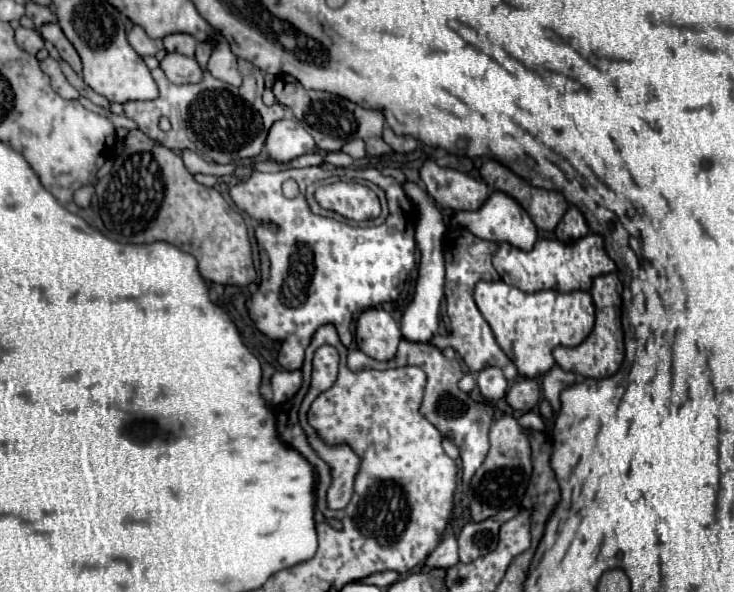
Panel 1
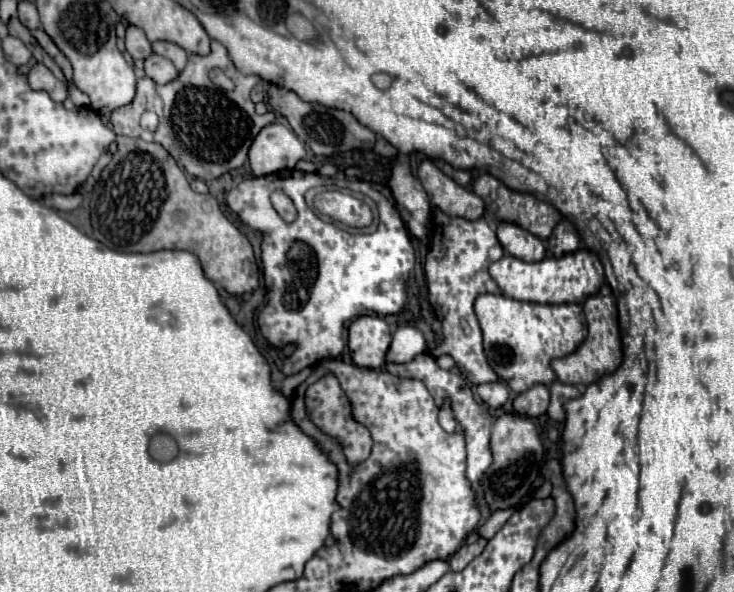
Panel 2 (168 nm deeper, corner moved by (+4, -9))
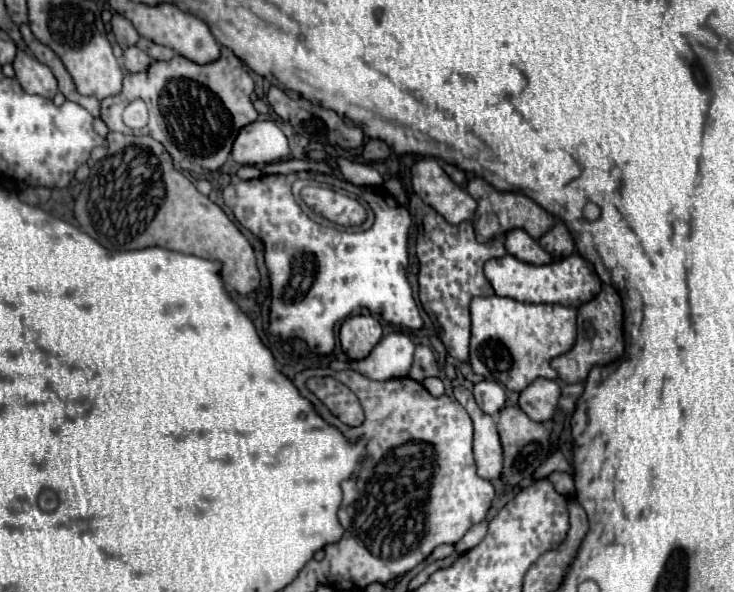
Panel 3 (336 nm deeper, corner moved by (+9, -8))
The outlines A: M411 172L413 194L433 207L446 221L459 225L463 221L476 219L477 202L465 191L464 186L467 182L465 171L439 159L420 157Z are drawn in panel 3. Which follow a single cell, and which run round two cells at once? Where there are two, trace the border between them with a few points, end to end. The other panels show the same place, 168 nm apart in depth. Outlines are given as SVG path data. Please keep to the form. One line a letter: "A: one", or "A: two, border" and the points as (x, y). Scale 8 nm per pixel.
A: two, border (437, 159), (436, 161), (441, 168), (463, 187)

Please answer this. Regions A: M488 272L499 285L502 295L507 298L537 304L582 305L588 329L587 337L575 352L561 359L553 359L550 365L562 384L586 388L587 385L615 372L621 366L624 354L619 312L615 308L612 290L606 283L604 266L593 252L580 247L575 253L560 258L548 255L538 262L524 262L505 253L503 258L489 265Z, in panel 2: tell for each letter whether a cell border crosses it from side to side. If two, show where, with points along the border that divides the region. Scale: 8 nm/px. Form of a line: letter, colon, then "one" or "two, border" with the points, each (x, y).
A: two, border (605, 282), (594, 295), (582, 305)

